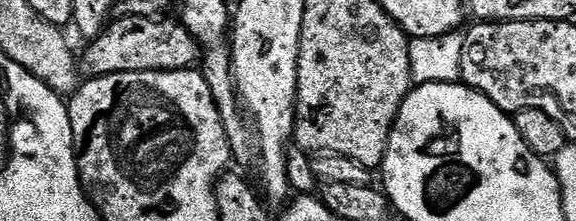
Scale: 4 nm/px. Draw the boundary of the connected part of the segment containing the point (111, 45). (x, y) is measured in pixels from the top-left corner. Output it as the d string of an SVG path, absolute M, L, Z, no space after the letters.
M119 16L99 37L86 43L78 59L84 79L100 78L121 72L169 72L189 70L200 61L201 47L182 21L159 22L158 17Z

